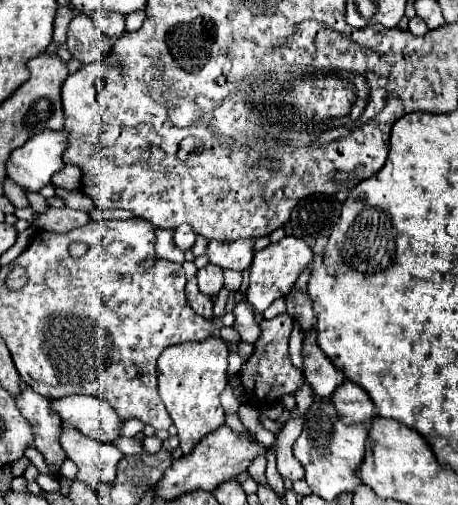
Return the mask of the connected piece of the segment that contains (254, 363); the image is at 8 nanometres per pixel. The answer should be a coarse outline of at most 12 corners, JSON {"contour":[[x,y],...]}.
{"contour":[[293,319],[261,321],[239,371],[247,405],[271,407],[305,381],[287,351]]}

